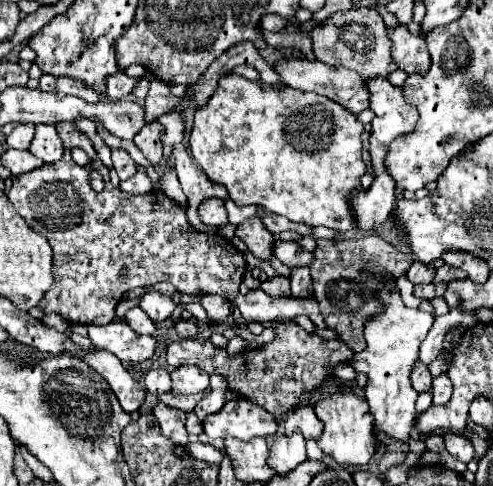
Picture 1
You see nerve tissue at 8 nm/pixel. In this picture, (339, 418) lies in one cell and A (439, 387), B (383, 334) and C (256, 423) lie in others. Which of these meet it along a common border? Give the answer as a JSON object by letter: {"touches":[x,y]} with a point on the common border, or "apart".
{"A":"apart","B":{"touches":[373,419]},"C":"apart"}

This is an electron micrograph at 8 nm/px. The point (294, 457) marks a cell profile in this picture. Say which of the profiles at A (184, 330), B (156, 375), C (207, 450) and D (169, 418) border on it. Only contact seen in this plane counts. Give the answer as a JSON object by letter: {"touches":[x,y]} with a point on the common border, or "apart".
{"A":"apart","B":"apart","C":"apart","D":"apart"}

